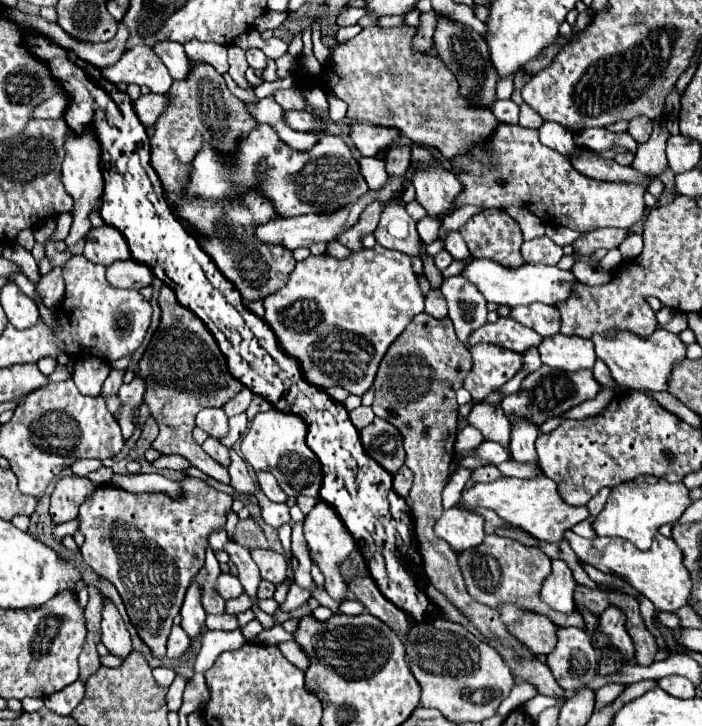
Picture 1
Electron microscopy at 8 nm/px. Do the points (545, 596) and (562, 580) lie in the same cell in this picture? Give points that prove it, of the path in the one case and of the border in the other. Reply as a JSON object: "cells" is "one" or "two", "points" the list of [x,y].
{"cells":"one","points":[[552,586]]}

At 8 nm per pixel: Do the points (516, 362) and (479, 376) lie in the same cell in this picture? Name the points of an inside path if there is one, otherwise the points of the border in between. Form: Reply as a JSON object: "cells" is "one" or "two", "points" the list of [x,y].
{"cells":"one","points":[[510,357],[486,362]]}

